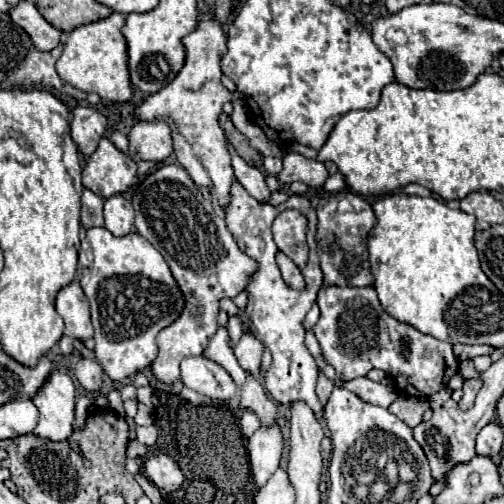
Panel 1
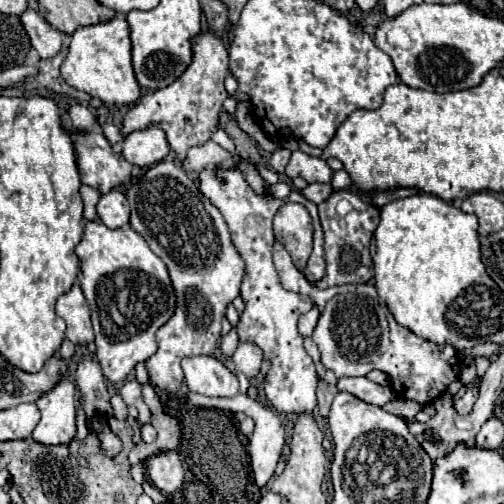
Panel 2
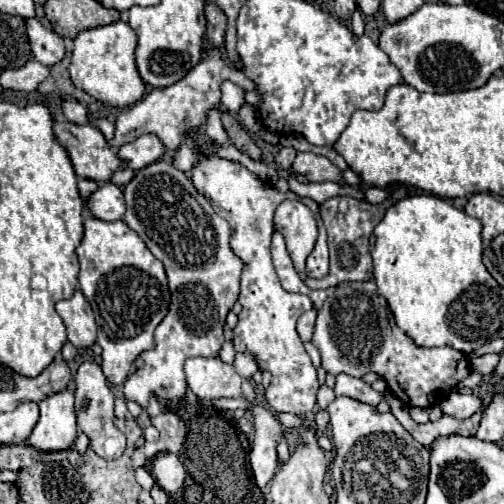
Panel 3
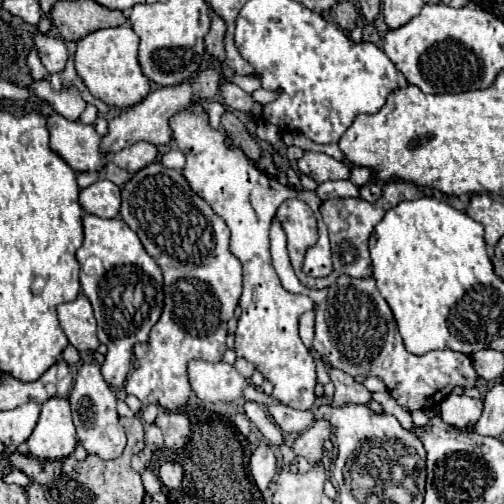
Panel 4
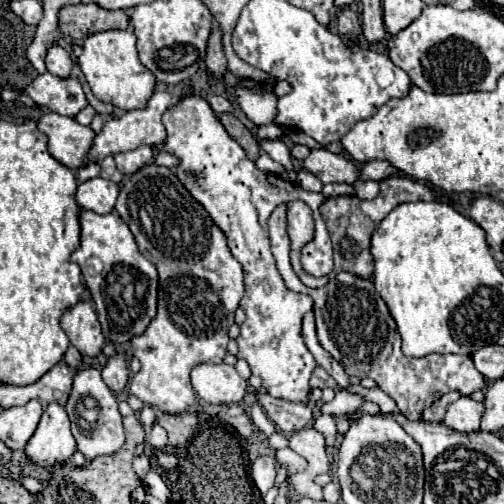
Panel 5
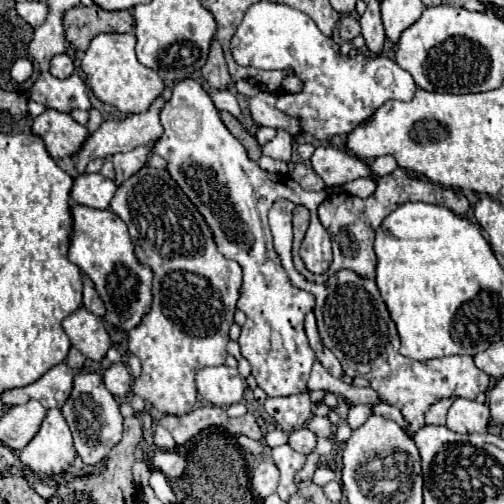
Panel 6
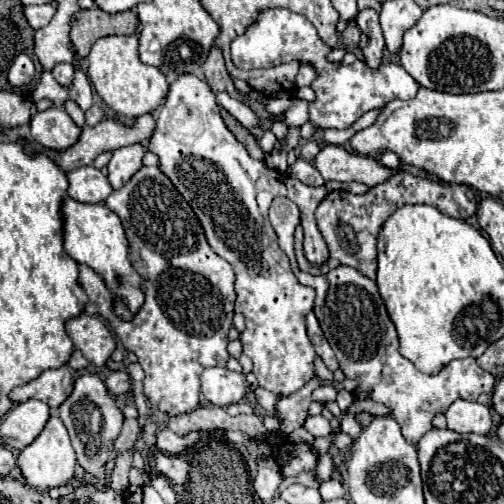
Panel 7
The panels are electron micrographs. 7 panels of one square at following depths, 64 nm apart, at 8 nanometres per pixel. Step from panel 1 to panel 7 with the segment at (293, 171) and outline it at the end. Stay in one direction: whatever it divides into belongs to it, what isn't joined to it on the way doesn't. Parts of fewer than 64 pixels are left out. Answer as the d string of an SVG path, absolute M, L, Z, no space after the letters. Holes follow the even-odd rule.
M322 146L318 156L314 158L316 170L322 174L326 182L364 182L368 186L382 184L388 180L396 170L388 170L380 166L374 158L360 156L354 152L344 150L342 146Z

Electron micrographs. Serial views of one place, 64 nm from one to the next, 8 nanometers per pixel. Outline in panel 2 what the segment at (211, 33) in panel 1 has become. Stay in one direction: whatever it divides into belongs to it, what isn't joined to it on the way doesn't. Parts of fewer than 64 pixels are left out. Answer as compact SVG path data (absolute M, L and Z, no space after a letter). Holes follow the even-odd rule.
M200 32L192 38L192 64L184 70L180 78L176 78L170 86L150 92L140 98L136 106L128 110L124 116L122 134L130 134L140 128L148 128L152 124L160 126L166 132L168 144L174 150L180 162L186 160L186 152L192 146L202 146L210 142L212 134L218 128L218 114L222 110L222 102L228 98L224 88L224 78L228 76L228 50L220 36L214 32Z

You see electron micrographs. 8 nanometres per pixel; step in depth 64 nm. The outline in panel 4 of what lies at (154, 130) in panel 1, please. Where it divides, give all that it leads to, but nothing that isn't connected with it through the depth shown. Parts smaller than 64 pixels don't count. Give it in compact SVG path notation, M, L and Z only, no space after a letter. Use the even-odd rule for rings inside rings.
M136 142L112 156L112 162L120 168L126 168L130 174L148 166L158 158L158 148L152 142Z

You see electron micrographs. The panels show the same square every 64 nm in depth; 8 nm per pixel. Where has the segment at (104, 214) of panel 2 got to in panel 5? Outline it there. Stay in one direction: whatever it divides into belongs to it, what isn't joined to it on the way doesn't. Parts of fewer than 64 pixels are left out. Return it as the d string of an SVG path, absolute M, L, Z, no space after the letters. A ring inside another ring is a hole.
M92 178L88 182L78 184L76 202L84 210L92 210L96 214L110 214L116 206L116 198L120 194L118 184L104 178Z

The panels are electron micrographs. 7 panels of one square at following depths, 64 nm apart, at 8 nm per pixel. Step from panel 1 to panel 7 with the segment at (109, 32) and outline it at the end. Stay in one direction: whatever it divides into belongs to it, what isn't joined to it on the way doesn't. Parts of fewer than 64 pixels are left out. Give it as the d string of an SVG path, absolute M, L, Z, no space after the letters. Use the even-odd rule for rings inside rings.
M130 34L130 36L104 36L100 40L94 42L88 58L86 58L86 76L90 78L92 86L96 88L98 96L118 114L122 116L128 116L128 118L138 118L142 114L148 114L148 112L154 112L162 98L166 96L168 92L168 82L164 78L164 74L154 68L154 66L148 66L148 64L142 64L140 58L138 58L138 38L136 34Z

